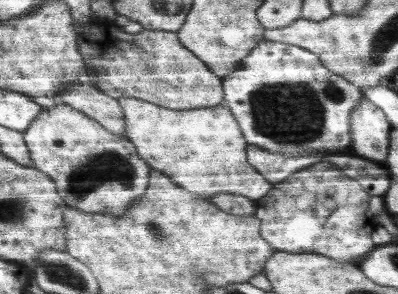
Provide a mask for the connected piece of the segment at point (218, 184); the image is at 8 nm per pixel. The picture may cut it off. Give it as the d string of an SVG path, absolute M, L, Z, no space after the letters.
M121 98L119 104L122 105L123 117L127 123L126 137L135 144L140 159L146 161L151 169L166 175L186 191L192 191L206 200L210 200L216 193L232 193L232 195L248 197L255 202L266 197L274 186L248 163L246 137L234 113L225 105L196 109L172 109L135 98Z

